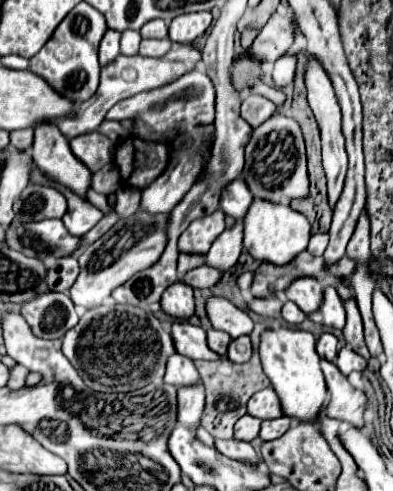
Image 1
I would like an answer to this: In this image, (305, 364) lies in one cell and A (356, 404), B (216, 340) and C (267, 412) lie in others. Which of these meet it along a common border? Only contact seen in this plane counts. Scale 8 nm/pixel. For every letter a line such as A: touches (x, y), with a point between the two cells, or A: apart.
A: touches (324, 379)
B: apart
C: touches (278, 398)

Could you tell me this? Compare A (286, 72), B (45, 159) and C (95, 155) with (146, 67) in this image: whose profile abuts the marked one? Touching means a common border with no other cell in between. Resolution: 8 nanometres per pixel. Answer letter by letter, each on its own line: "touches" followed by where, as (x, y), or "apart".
A: apart
B: touches (60, 131)
C: touches (83, 134)

